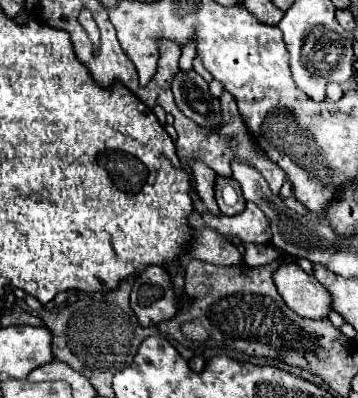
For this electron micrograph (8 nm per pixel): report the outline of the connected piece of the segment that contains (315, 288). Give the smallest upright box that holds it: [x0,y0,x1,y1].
[273,262,331,318]

